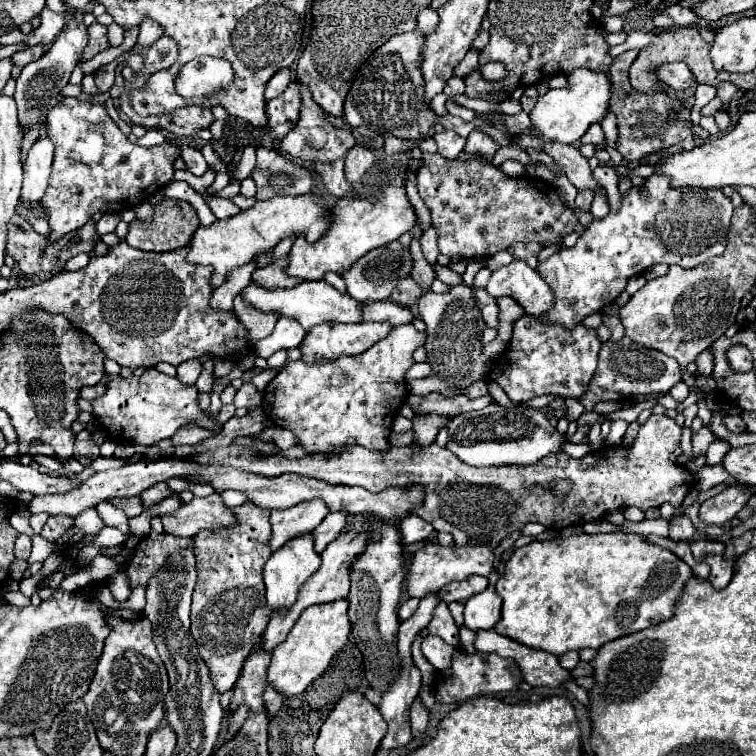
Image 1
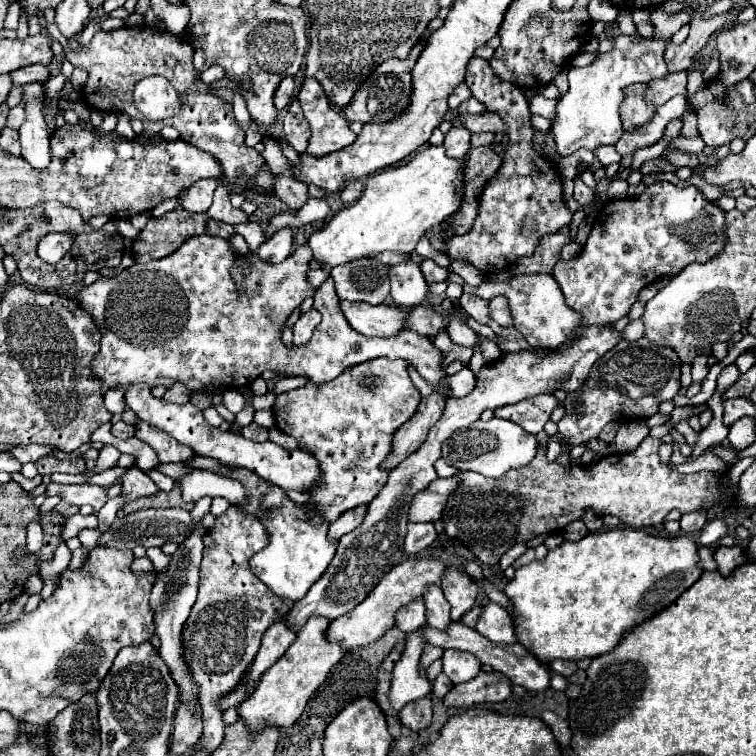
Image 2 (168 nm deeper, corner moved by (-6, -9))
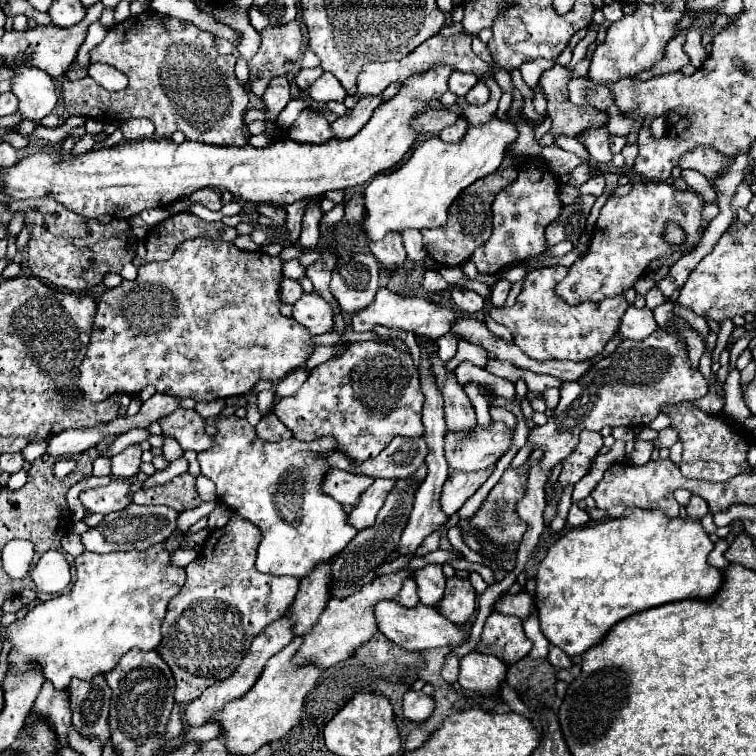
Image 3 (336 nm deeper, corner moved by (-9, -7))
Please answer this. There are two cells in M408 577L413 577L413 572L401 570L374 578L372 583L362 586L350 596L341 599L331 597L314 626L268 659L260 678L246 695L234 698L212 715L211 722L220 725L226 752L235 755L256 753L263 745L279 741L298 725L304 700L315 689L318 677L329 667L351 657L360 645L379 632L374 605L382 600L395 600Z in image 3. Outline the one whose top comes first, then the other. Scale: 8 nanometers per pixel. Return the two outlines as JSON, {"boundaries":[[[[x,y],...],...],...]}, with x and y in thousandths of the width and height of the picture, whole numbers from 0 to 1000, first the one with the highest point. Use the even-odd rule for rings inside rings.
{"boundaries":[[[[530,754],[495,765],[492,771],[479,775],[463,788],[451,792],[438,790],[418,825],[401,837],[399,852],[386,869],[388,880],[415,880],[430,889],[435,882],[464,869],[476,853],[481,853],[497,836],[501,836],[495,817],[495,800],[505,794],[522,794],[540,763],[546,763],[546,757]]],[[[392,841],[380,856],[354,872],[344,897],[325,919],[310,923],[295,938],[283,943],[279,955],[291,959],[291,971],[298,978],[299,995],[311,999],[339,996],[348,985],[360,984],[378,974],[394,959],[399,948],[402,926],[417,911],[427,888],[415,880],[388,880],[386,869],[399,852],[399,841]]]]}

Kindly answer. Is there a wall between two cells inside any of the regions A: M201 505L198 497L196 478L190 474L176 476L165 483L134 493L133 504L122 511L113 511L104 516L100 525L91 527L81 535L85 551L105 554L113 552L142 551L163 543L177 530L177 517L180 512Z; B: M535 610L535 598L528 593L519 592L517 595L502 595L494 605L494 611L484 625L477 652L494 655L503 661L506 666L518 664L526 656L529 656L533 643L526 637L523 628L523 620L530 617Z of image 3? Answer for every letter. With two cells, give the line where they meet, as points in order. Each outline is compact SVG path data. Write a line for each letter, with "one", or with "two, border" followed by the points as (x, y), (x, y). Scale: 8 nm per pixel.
A: two, border (133, 504), (164, 504), (178, 513)
B: two, border (494, 611), (516, 615), (523, 619)

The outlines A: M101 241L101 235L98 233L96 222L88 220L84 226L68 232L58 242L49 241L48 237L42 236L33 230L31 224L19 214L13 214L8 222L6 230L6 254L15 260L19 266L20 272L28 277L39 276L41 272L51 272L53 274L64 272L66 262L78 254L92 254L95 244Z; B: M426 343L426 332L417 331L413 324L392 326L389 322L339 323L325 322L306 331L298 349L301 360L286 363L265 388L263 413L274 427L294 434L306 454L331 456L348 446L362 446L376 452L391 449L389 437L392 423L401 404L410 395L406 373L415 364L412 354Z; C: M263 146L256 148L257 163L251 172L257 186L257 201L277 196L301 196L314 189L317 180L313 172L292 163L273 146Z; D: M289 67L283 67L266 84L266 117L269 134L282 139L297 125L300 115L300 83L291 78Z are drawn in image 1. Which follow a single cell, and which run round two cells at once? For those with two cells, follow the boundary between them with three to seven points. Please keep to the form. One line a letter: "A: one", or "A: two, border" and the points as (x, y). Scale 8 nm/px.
A: one
B: two, border (394, 327), (362, 353), (340, 355), (330, 361), (320, 360), (312, 364), (300, 360)
C: one
D: two, border (292, 80), (283, 91), (266, 101)

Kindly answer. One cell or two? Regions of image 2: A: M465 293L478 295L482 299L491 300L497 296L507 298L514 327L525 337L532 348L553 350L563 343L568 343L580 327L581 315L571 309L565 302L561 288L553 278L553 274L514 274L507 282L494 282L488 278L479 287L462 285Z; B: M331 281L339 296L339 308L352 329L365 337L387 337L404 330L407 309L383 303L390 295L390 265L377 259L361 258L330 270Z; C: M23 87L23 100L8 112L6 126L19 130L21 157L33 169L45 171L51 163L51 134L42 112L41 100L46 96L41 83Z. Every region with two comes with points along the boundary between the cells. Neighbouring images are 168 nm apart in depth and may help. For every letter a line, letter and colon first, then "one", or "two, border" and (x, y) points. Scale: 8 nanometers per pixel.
A: one
B: two, border (340, 300), (344, 298), (352, 301), (363, 301), (369, 304), (382, 303)
C: two, border (23, 99), (25, 103), (25, 117), (17, 129)

